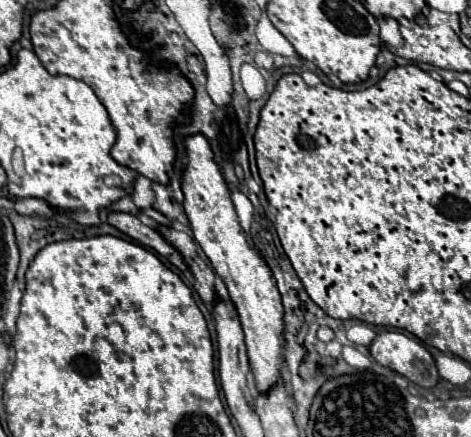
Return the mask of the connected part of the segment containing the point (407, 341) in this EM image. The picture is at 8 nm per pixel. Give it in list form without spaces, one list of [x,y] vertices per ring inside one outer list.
[[[400,331],[380,333],[372,345],[370,355],[384,367],[408,377],[420,387],[436,387],[440,381],[432,355],[416,339],[406,337]]]

